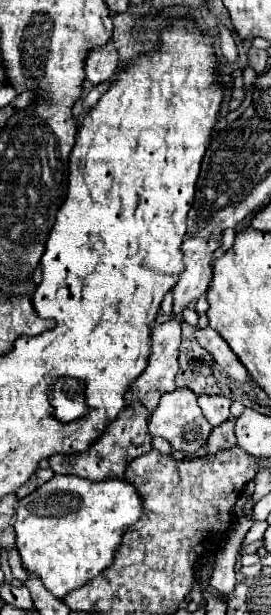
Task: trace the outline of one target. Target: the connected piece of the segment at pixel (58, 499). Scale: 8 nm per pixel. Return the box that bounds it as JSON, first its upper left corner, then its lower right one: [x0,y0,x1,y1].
[16,474,142,598]

